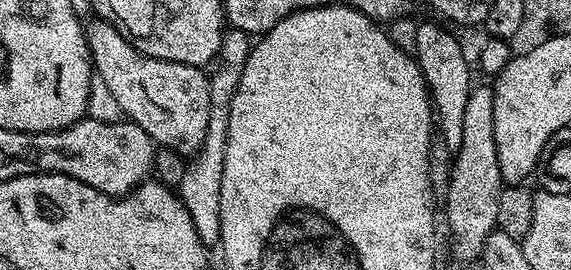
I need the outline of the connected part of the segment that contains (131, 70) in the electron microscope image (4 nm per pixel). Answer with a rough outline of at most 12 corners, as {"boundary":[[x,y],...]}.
{"boundary":[[107,21],[85,32],[94,76],[156,146],[198,154],[210,76],[153,59]]}

